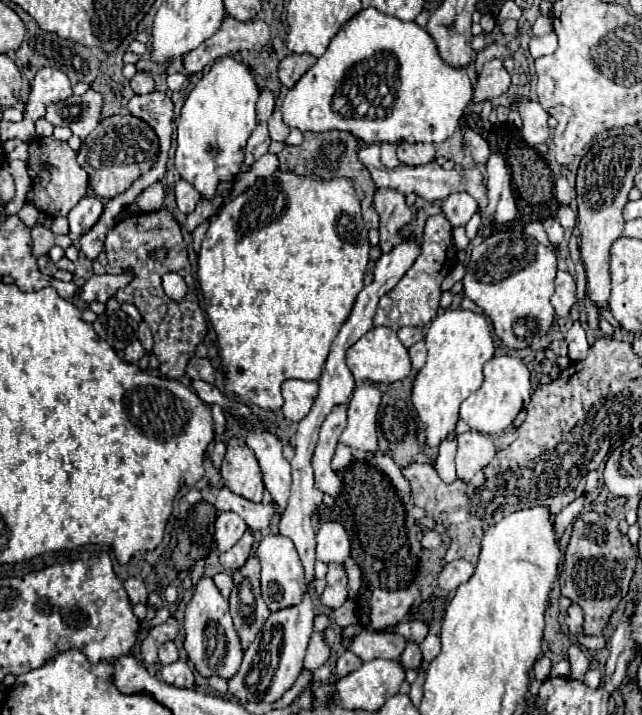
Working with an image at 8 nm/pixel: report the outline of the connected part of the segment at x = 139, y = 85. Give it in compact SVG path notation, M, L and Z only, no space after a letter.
M137 71L133 75L133 79L131 79L131 89L135 93L151 93L155 89L155 81L153 81L153 77L149 73Z

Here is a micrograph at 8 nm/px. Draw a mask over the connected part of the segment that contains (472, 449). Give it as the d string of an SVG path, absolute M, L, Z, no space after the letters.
M467 431L457 435L457 477L461 481L471 481L471 477L487 467L491 459L495 457L495 445L489 435L483 435L479 431Z

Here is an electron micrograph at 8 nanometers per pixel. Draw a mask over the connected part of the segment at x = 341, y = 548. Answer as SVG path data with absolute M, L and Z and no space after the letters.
M327 521L317 531L317 559L323 563L343 563L349 557L349 537L341 523Z

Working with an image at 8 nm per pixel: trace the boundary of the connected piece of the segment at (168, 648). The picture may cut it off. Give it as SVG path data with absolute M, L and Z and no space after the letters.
M173 641L165 643L159 647L159 661L161 665L169 665L169 663L175 663L179 659L179 653L177 653L177 647Z

